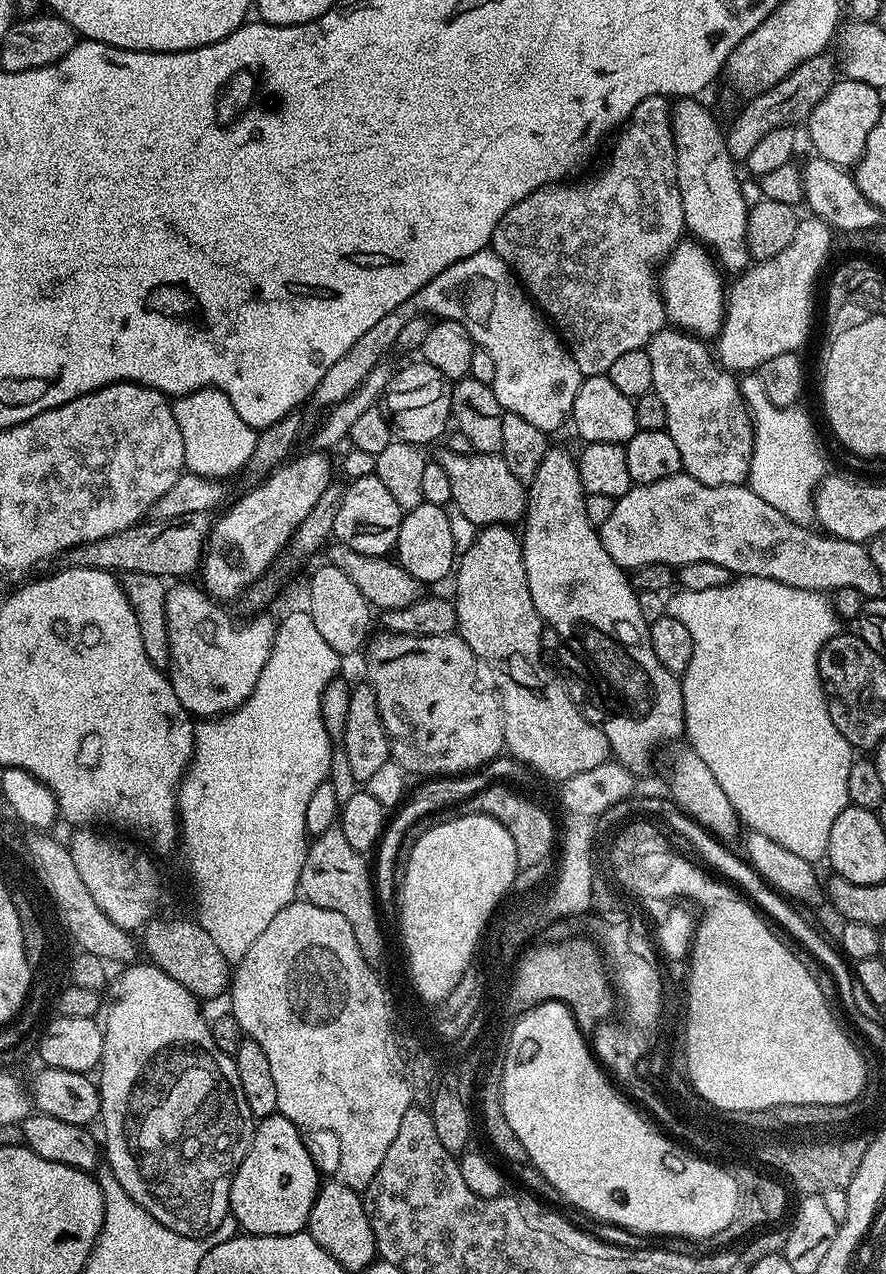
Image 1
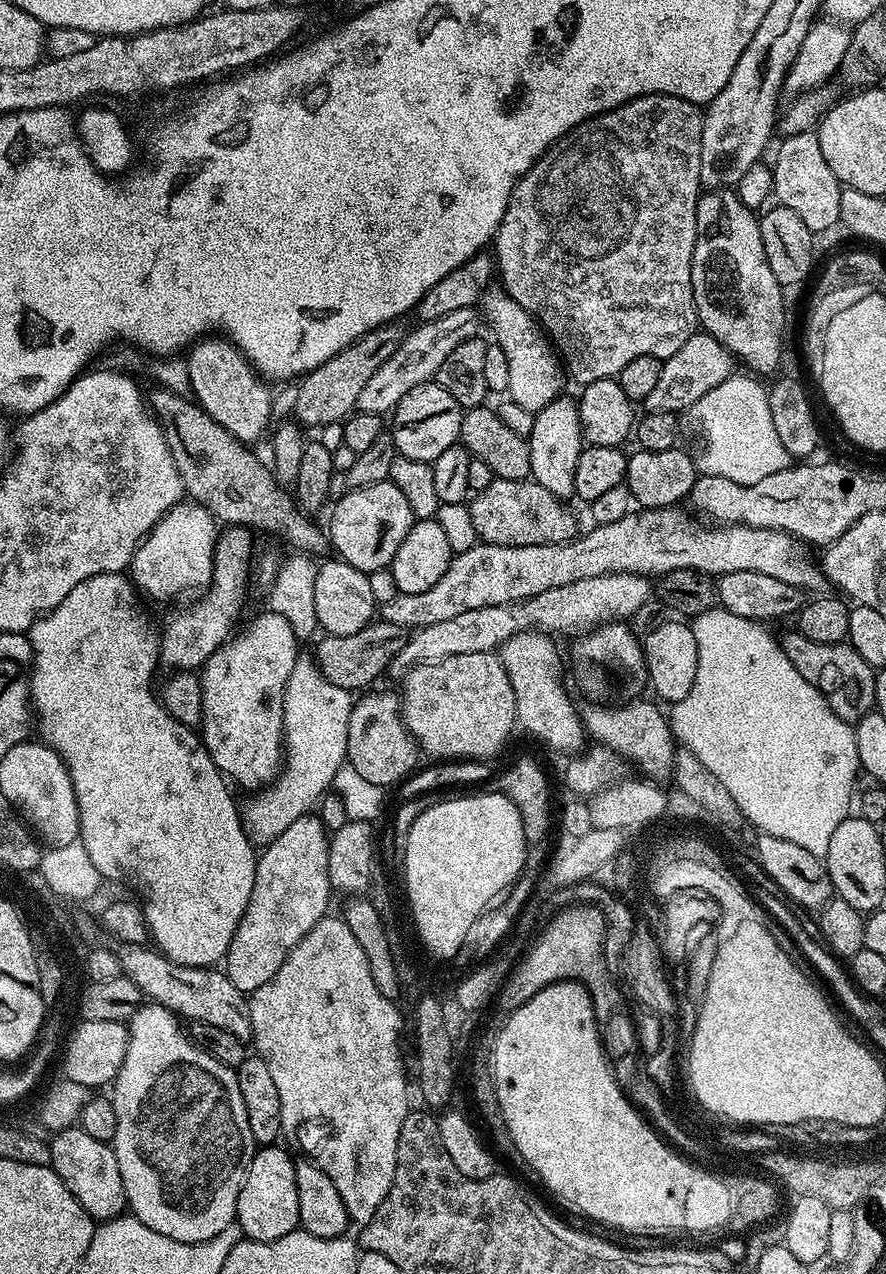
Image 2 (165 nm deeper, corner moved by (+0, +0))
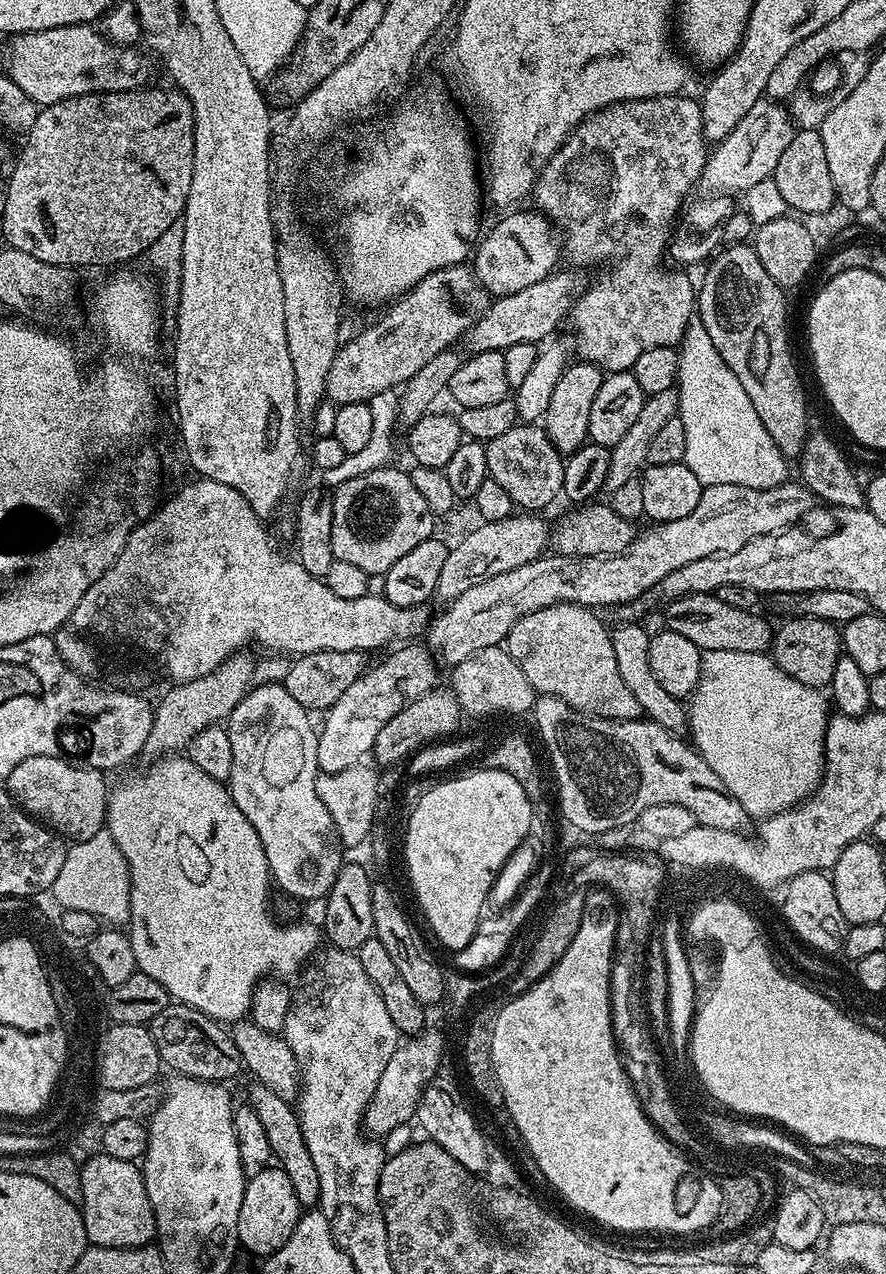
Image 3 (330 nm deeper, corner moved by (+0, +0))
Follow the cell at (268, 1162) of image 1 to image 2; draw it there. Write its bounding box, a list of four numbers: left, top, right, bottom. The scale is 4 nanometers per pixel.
[235,1146,298,1242]

